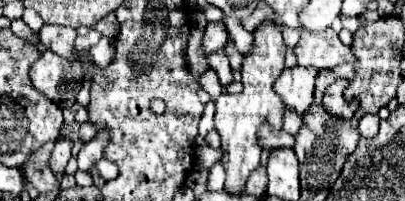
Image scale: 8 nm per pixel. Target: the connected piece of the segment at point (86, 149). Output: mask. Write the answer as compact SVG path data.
M108 128L98 130L96 136L82 146L82 150L78 154L78 168L80 170L90 170L102 158L108 142L110 142L110 130Z

